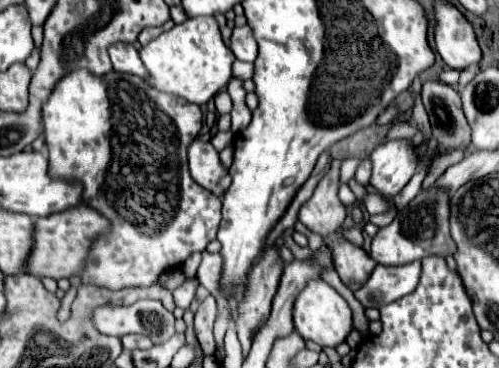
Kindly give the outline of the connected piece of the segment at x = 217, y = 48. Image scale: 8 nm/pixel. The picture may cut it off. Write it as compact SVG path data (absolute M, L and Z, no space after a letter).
M211 16L187 18L183 24L175 24L169 32L163 32L147 46L141 48L141 60L149 70L151 86L161 92L179 94L195 104L207 104L219 90L223 90L231 80L233 52L223 42L219 24Z

